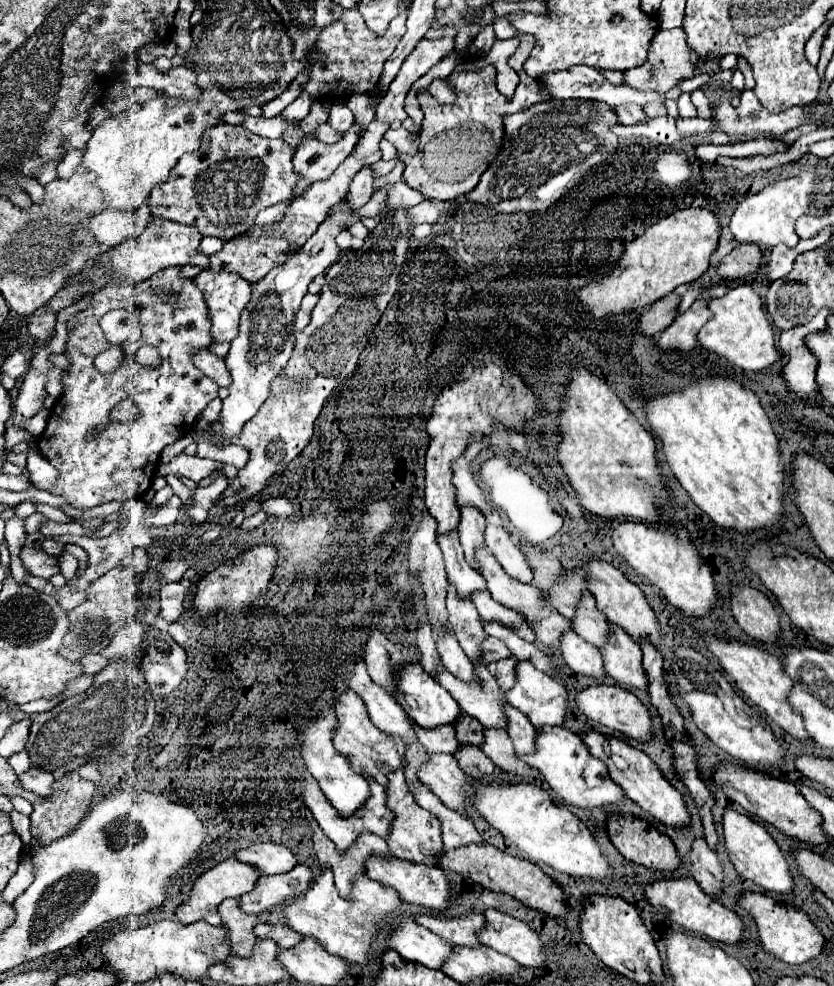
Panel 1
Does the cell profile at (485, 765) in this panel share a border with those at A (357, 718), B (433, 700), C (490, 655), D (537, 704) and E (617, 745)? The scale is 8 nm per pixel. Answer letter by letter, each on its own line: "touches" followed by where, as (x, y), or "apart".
A: apart
B: apart
C: apart
D: apart
E: apart

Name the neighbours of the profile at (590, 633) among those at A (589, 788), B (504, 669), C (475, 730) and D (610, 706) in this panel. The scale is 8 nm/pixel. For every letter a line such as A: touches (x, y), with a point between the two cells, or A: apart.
A: apart
B: apart
C: apart
D: apart

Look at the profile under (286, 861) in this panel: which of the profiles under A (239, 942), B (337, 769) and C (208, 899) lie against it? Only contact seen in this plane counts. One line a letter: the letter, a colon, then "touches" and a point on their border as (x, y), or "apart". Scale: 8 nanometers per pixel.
A: apart
B: apart
C: touches (248, 863)

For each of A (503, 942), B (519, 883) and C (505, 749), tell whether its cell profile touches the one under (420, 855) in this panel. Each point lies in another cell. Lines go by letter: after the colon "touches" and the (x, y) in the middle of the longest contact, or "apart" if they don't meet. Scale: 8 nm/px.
A: apart
B: touches (440, 859)
C: apart

